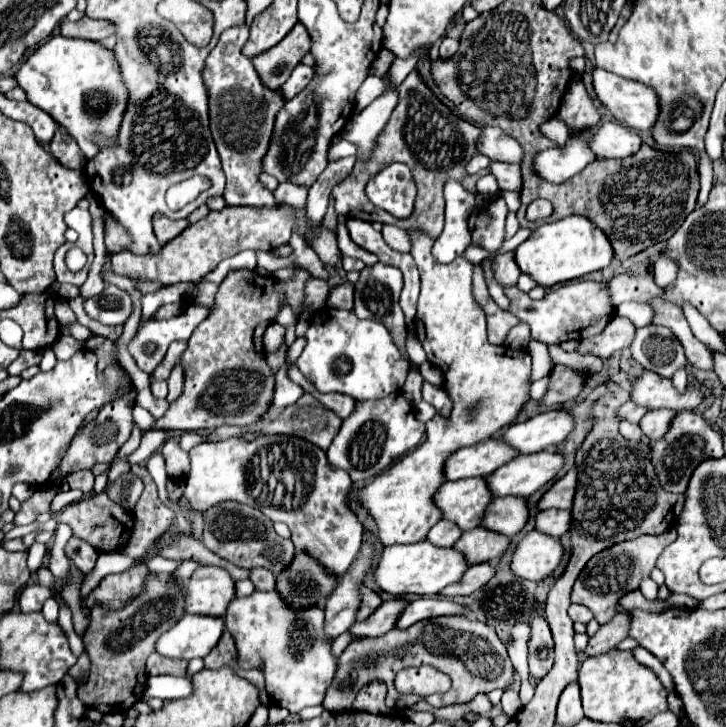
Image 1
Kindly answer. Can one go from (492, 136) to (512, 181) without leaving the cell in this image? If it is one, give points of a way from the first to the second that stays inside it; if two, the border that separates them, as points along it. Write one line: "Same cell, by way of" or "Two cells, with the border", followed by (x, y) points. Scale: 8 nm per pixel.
Two cells, with the border (493, 162), (497, 161), (500, 163), (521, 165)

